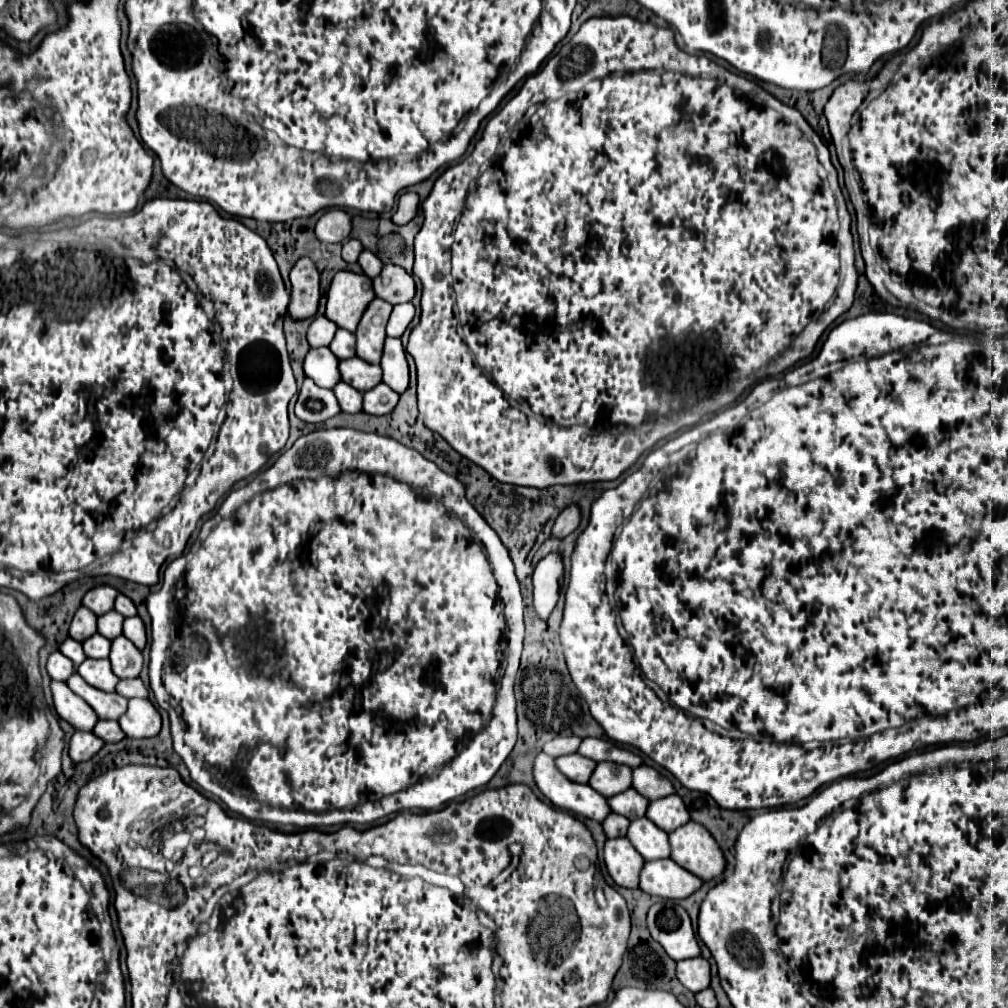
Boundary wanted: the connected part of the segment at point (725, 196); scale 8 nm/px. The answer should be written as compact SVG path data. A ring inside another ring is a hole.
M619 16L619 18L591 18L587 20L579 32L561 46L561 50L547 60L543 70L529 76L520 91L513 97L503 110L487 124L483 138L475 144L475 150L464 157L462 162L449 167L439 178L426 200L421 204L424 214L424 222L419 234L415 236L415 266L413 274L423 284L423 296L421 296L421 322L417 328L413 328L407 352L413 356L417 364L417 396L419 396L419 414L425 422L425 426L437 434L441 434L453 450L457 450L461 456L473 460L477 466L487 470L495 480L515 486L531 486L531 488L549 488L555 484L579 484L579 482L599 482L599 480L615 480L619 478L627 468L631 468L639 456L653 448L661 438L667 438L669 434L681 430L683 426L695 426L703 416L717 412L719 408L733 404L749 386L753 386L757 380L765 376L779 374L793 366L797 360L809 358L817 340L827 330L829 324L833 324L843 312L847 312L853 304L853 294L857 288L857 272L855 272L855 253L853 237L850 232L851 216L843 197L838 174L831 162L830 152L823 139L811 128L802 114L795 108L779 102L775 96L767 94L757 82L751 82L739 74L731 74L723 66L715 64L706 56L689 56L675 44L675 34L671 28L659 28L655 24L643 24L631 16ZM567 76L571 82L581 82L581 88L567 88ZM801 334L801 352L791 352L789 346L793 338ZM683 344L685 352L681 356L679 346Z

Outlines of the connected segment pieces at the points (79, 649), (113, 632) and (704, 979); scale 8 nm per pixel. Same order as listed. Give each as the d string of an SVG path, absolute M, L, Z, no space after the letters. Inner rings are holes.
M67 638L63 644L61 644L61 648L59 648L67 658L71 658L73 660L73 664L75 666L79 666L87 656L85 656L85 652L83 652L83 646L81 646L81 642L77 642L77 640L73 640L73 638Z
M115 610L99 616L99 634L103 634L109 640L121 636L121 632L123 632L123 620L125 620L125 616L121 616Z
M703 956L681 960L681 962L677 962L677 978L691 992L705 990L705 988L709 988L709 982L711 982L709 962Z

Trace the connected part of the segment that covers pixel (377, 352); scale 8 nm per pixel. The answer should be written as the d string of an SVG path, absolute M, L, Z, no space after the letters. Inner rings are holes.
M375 298L365 310L357 328L357 356L369 364L379 364L385 342L385 326L393 306L381 298Z

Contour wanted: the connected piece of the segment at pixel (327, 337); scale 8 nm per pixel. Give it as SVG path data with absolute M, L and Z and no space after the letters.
M317 316L311 326L309 326L309 332L307 332L307 338L309 338L309 344L311 348L321 348L321 346L329 346L333 336L337 332L337 324L329 322L325 316Z

